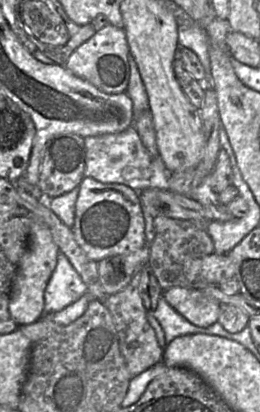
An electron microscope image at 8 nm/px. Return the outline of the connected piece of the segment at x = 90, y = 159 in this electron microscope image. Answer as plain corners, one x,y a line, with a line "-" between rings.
133,125
120,133
85,137
84,143
84,176
103,183
124,184
136,191
146,188
169,189
169,180
174,172
165,166
160,156
153,156
147,150

